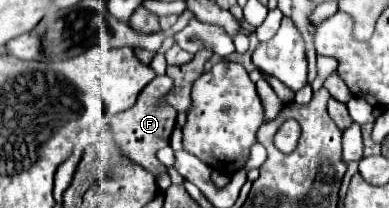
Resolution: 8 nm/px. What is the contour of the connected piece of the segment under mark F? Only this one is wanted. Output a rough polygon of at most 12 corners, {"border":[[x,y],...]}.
{"border":[[158,75],[132,109],[112,117],[112,141],[154,175],[166,171],[156,151],[166,147],[176,109]]}

